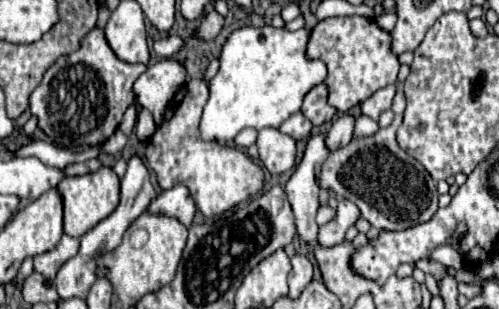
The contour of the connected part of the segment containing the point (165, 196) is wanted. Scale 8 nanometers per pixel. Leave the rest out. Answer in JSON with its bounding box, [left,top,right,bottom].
[148,184,196,226]

